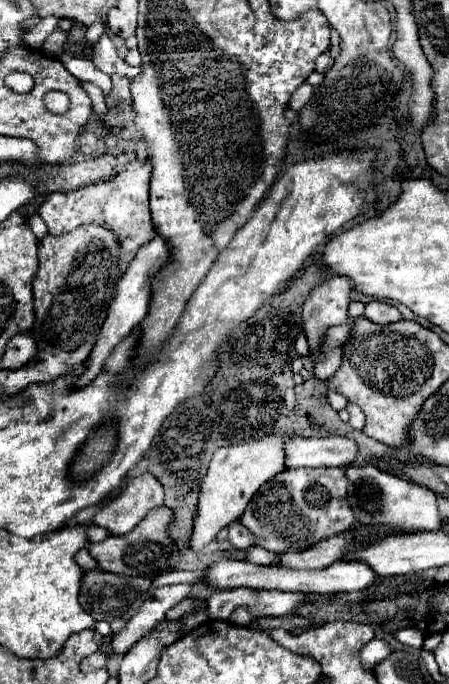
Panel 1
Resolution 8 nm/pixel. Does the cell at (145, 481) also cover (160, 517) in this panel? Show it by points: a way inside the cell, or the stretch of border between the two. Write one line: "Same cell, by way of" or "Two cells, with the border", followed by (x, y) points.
Two cells, with the border (109, 535), (123, 536), (128, 534), (150, 510), (163, 505)

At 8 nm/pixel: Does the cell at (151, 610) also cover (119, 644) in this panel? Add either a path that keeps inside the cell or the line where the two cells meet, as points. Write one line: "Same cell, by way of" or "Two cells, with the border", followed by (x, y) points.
Same cell, by way of (136, 624)

